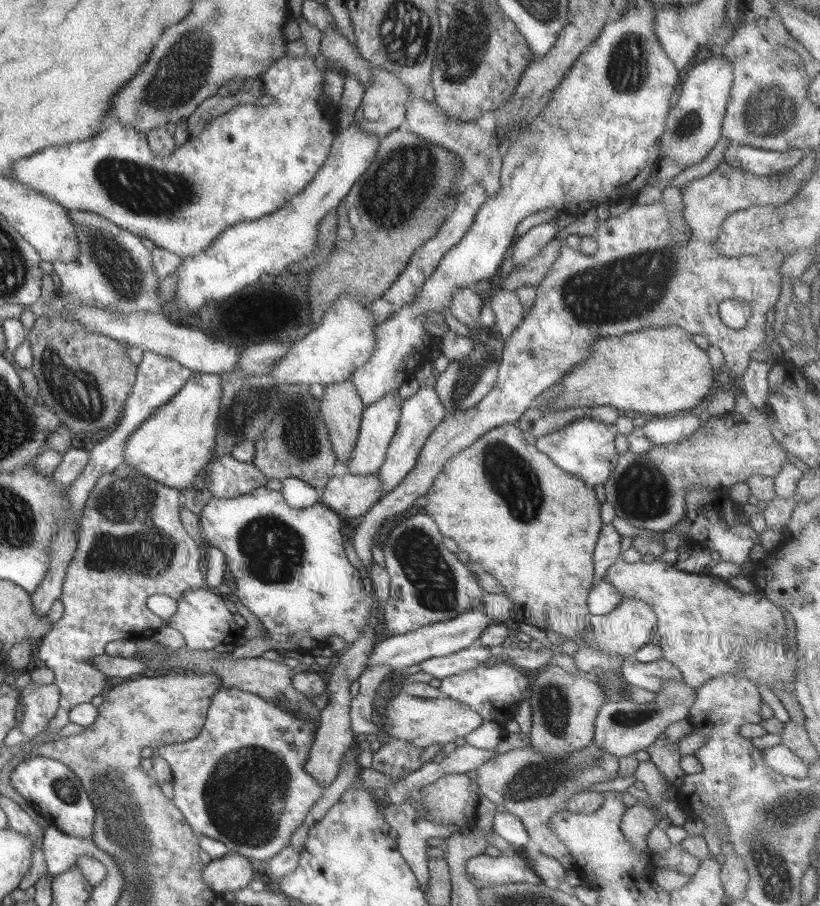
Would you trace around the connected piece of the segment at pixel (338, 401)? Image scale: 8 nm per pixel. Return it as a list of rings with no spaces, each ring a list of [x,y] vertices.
[[[348,380],[328,386],[322,394],[320,408],[328,427],[328,438],[338,462],[346,465],[356,446],[364,404],[353,383]]]

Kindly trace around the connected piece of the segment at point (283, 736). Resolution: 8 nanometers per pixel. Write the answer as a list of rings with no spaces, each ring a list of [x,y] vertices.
[[[222,687],[218,689],[210,699],[207,719],[200,734],[189,741],[163,744],[160,747],[154,747],[154,755],[158,755],[170,765],[173,772],[174,804],[178,807],[178,810],[181,810],[188,826],[194,830],[194,834],[196,834],[198,838],[200,838],[200,836],[210,836],[210,838],[220,840],[220,842],[226,844],[226,847],[231,852],[246,856],[246,858],[260,865],[291,846],[292,835],[298,828],[303,826],[306,815],[308,815],[310,809],[317,803],[317,800],[322,796],[324,788],[326,788],[326,786],[321,786],[305,769],[307,760],[309,759],[309,750],[315,739],[317,726],[318,722],[315,722],[315,720],[311,720],[311,718],[299,718],[299,716],[295,716],[293,712],[284,710],[277,704],[267,702],[259,696],[236,688]]]

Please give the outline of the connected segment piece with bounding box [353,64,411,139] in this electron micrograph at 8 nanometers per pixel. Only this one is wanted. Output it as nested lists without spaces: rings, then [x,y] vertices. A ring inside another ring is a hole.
[[[371,65],[373,83],[364,90],[363,99],[359,106],[359,117],[354,118],[353,124],[357,124],[361,130],[375,134],[378,138],[384,138],[389,132],[399,128],[405,120],[405,102],[409,99],[411,89],[390,74],[384,68]]]

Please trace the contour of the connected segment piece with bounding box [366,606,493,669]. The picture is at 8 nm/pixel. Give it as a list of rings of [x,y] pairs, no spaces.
[[[475,606],[472,610],[464,612],[451,620],[434,623],[426,627],[420,628],[408,634],[391,636],[385,640],[377,642],[369,654],[367,666],[378,666],[379,664],[387,664],[390,668],[402,669],[407,666],[414,666],[428,660],[430,657],[439,657],[460,649],[470,647],[474,640],[478,640],[482,633],[489,628],[493,622],[484,612],[483,607]]]

